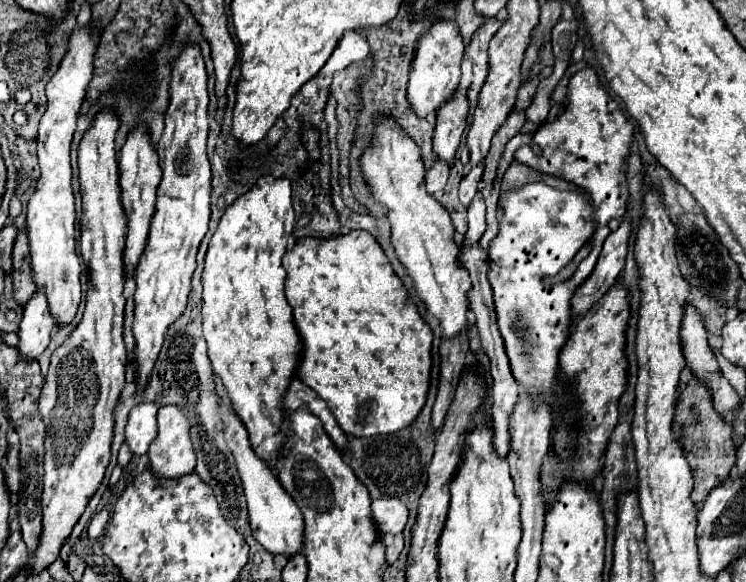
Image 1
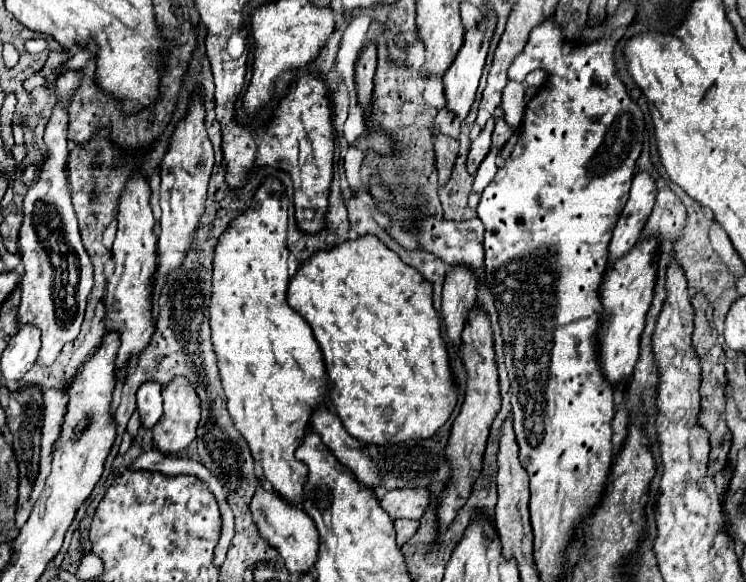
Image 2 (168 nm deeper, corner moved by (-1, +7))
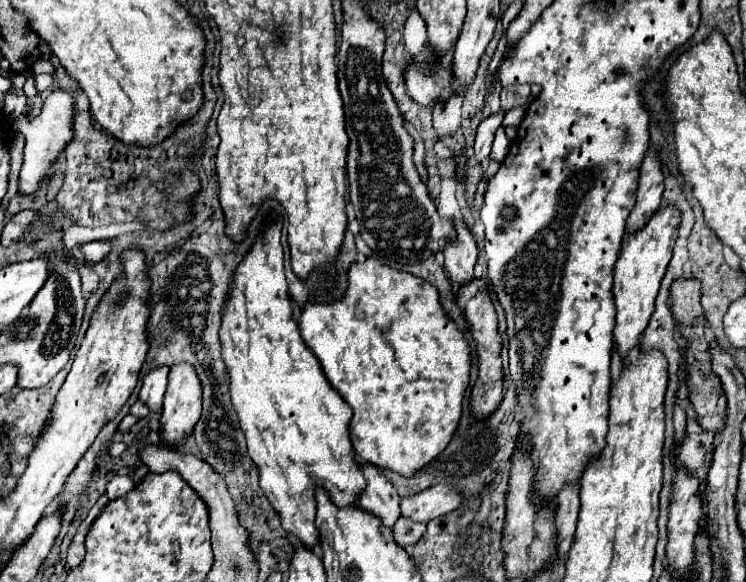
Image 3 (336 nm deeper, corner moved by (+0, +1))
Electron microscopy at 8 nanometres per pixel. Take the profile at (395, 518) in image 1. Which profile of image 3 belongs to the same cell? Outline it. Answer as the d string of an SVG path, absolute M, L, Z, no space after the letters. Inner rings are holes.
M436 484L416 496L408 496L400 502L402 516L414 522L430 522L442 514L456 510L462 504L462 492L452 484Z

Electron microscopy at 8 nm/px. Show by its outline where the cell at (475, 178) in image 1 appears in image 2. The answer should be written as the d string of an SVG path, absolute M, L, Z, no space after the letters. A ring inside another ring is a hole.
M493 118L491 122L487 122L487 126L483 128L483 132L479 134L479 138L471 144L469 150L469 158L467 158L467 172L475 174L479 164L483 162L483 158L487 156L487 152L491 150L491 132L493 132Z

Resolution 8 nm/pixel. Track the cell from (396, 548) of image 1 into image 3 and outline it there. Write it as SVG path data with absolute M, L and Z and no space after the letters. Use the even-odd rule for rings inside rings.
M402 516L402 518L396 522L394 538L396 538L396 542L398 542L400 546L412 546L412 544L416 544L416 542L422 538L424 532L426 532L426 524L424 524L424 522L414 522L414 520Z

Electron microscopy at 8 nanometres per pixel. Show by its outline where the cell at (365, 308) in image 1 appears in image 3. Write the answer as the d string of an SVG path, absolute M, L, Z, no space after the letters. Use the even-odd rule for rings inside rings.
M376 258L352 264L346 296L334 304L306 304L300 314L300 334L318 358L330 386L350 404L354 418L350 438L362 462L412 478L450 444L470 382L470 344L448 318L438 290L408 272L384 266Z

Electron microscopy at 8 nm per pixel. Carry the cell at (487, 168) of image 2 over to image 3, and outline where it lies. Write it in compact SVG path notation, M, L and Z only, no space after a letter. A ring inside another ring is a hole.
M500 126L498 132L496 132L496 138L494 138L494 144L492 144L490 158L492 158L492 160L504 160L506 154L508 154L508 148L510 148L510 140L506 138L504 128Z

